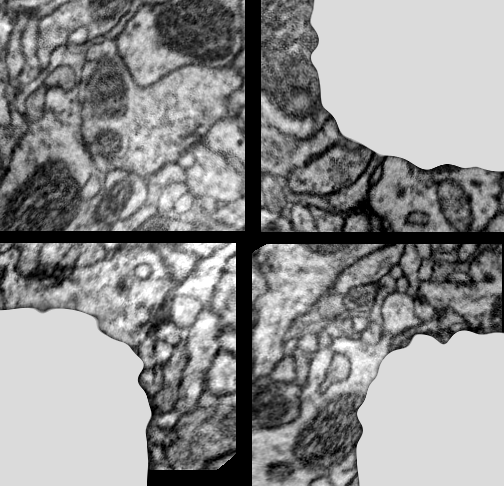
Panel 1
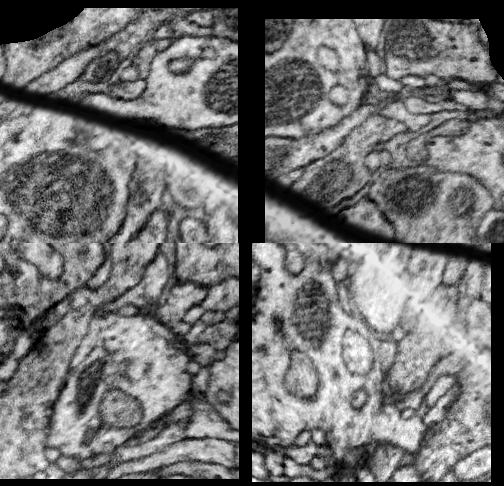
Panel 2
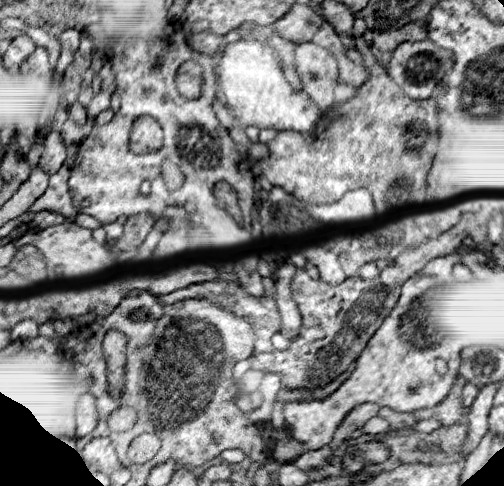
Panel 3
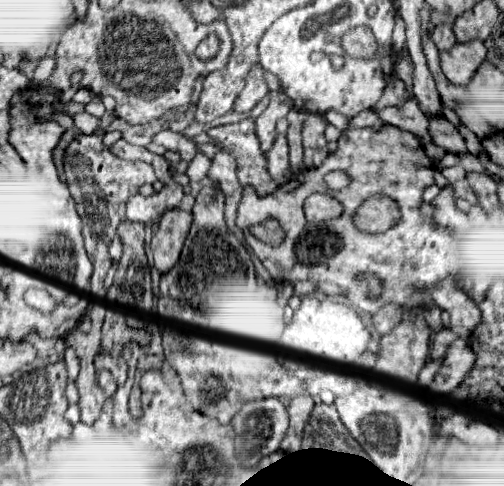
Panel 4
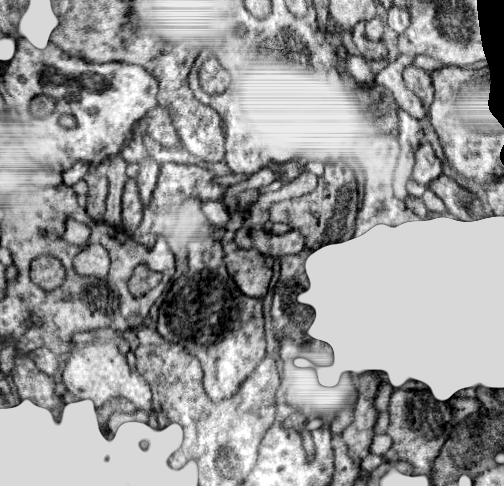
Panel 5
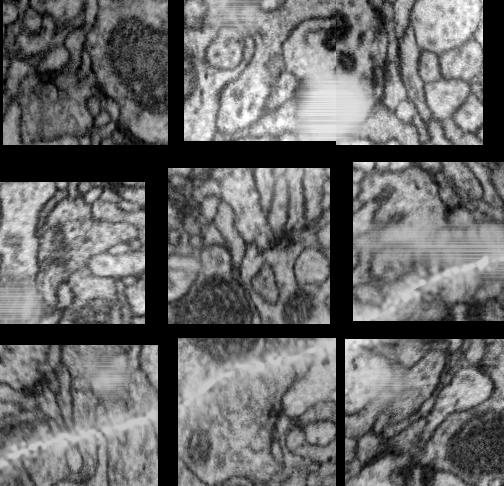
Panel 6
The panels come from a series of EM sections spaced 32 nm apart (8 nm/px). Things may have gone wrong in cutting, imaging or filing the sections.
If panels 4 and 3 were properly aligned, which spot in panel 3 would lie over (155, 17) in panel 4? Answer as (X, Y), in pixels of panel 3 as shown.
(142, 387)

